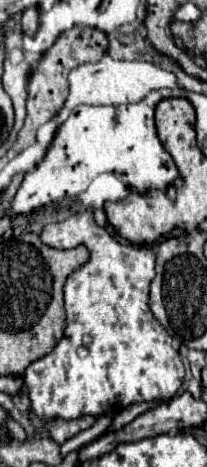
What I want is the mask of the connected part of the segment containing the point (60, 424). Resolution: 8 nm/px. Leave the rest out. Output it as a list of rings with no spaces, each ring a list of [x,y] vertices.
[[[83,416],[79,420],[71,420],[71,422],[65,422],[65,420],[55,420],[55,422],[49,422],[45,424],[49,436],[57,442],[57,444],[63,444],[65,440],[73,438],[75,434],[79,434],[81,430],[87,430],[93,426],[95,418],[93,416]]]

